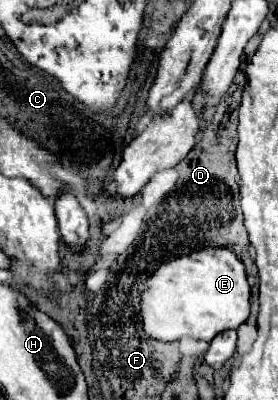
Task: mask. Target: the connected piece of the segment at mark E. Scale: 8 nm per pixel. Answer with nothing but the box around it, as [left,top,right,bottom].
[142,249,250,369]

